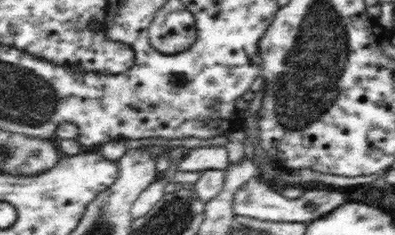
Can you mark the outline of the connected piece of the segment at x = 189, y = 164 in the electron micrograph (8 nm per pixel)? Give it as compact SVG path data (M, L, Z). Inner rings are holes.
M208 146L192 149L191 152L180 161L178 171L204 172L208 169L226 170L230 165L226 147Z

